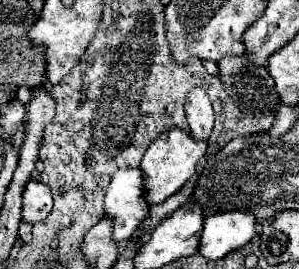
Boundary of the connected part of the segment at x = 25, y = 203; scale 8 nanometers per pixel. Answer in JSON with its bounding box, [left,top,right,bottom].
[22,180,52,222]

